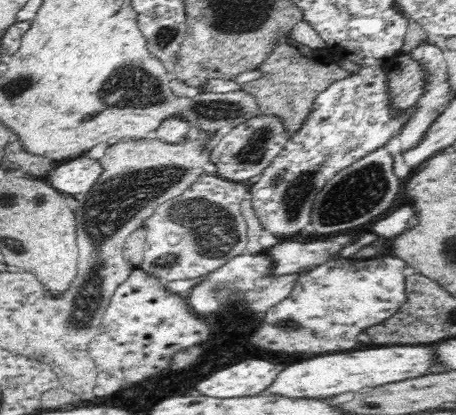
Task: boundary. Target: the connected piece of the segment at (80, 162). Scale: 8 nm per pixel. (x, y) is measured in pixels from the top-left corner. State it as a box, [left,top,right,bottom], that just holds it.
[45,153,102,198]

